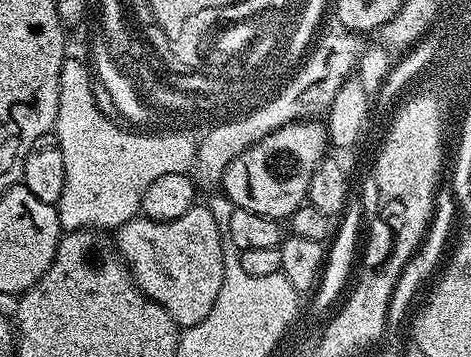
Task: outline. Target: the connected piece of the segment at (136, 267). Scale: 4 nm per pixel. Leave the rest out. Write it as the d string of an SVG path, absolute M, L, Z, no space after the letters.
M195 203L180 219L154 221L139 215L116 230L118 256L125 261L143 295L160 303L179 327L200 323L212 311L224 283L223 240L214 210L202 203Z

